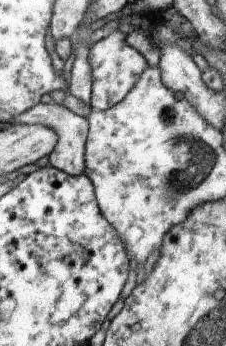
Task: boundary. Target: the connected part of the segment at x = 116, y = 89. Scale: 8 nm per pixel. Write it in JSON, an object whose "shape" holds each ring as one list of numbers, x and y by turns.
{"shape":[[115,31,104,41,96,42,90,47,90,75,92,75,92,95,90,105,93,110,106,111,120,103,128,92,148,69,148,63,138,49,134,49,127,41,127,35]]}

